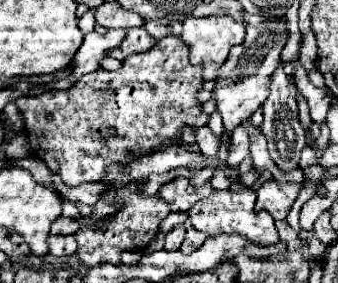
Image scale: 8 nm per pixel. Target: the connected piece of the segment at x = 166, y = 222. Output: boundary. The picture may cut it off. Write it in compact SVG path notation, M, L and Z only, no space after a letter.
M169 213L169 215L163 219L163 223L161 223L161 231L167 233L167 231L173 229L175 225L185 223L185 219L187 219L187 213Z

